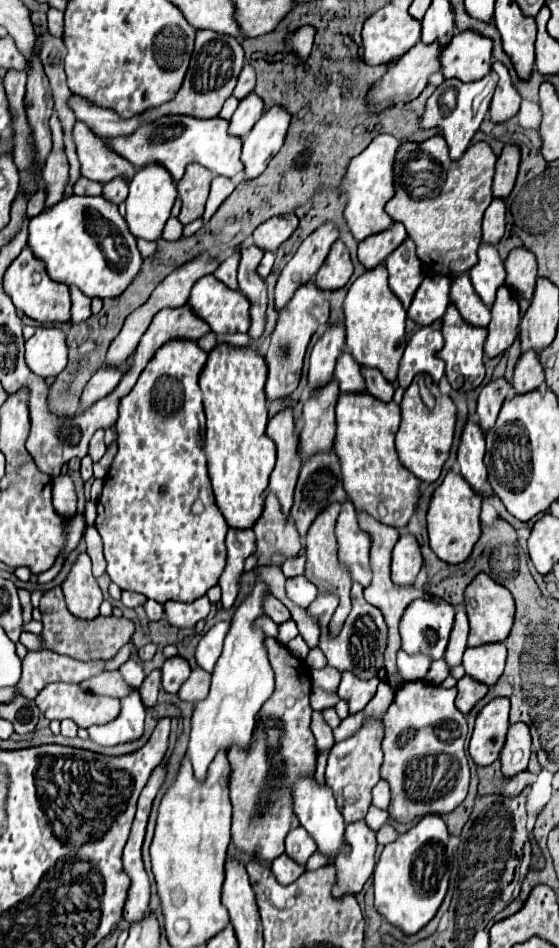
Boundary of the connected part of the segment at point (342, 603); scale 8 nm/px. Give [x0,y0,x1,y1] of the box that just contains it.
[305,504,351,632]

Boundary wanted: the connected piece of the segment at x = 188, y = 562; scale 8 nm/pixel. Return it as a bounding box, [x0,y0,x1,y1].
[95,342,229,604]

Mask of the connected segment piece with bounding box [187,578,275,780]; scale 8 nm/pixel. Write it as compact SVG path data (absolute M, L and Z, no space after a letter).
M257 578L253 590L237 606L231 618L231 628L225 636L223 654L219 656L211 672L209 696L201 702L195 702L193 716L191 716L191 740L189 740L187 754L193 764L193 772L197 780L205 778L211 760L221 748L229 750L231 744L239 744L239 746L249 744L253 726L255 726L255 716L259 708L265 704L265 700L273 694L275 680L273 680L271 664L267 660L267 648L263 644L265 634L263 630L255 628L255 620L265 614L263 602L269 594L271 594L269 584Z

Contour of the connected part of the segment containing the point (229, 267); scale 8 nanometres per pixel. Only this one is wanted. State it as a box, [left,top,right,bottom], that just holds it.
[215,252,239,290]

